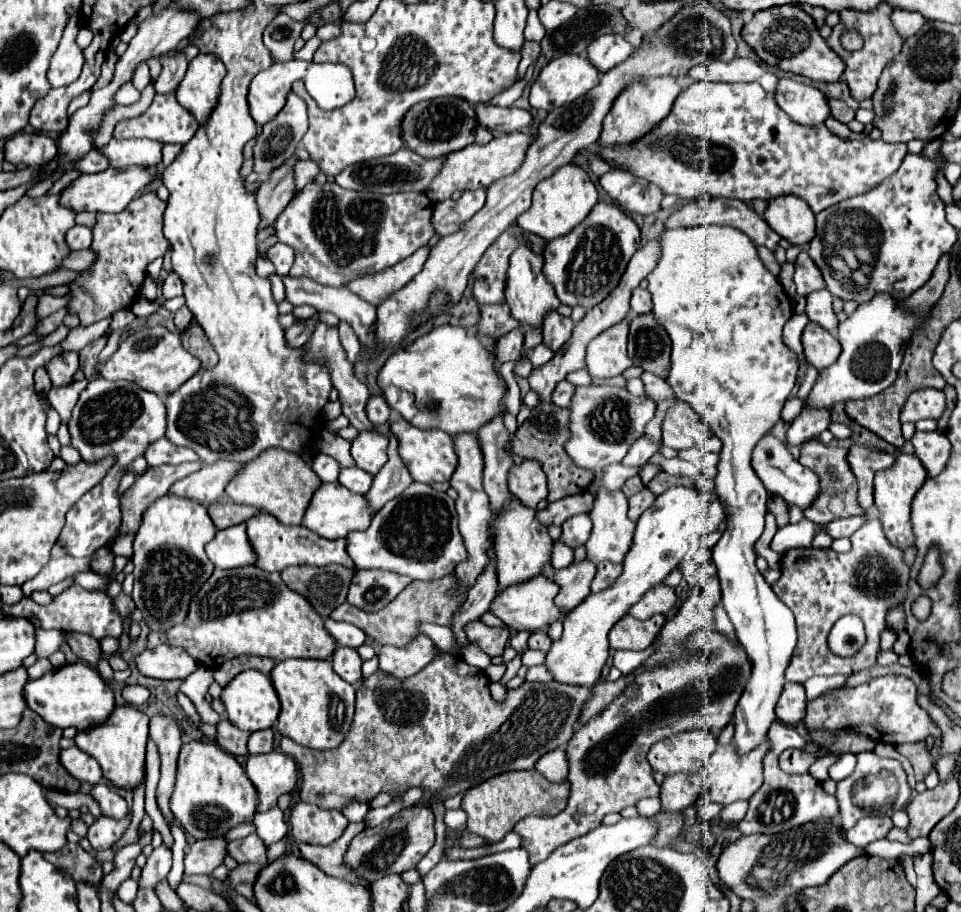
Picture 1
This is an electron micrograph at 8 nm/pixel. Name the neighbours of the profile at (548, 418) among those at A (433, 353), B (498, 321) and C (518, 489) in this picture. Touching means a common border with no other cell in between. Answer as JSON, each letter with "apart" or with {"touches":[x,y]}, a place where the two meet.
{"A":"apart","B":"apart","C":{"touches":[543,472]}}

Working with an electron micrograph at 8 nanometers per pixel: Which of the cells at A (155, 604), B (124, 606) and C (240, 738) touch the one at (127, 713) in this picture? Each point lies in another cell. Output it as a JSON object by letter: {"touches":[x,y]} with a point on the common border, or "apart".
{"A":"apart","B":"apart","C":"apart"}

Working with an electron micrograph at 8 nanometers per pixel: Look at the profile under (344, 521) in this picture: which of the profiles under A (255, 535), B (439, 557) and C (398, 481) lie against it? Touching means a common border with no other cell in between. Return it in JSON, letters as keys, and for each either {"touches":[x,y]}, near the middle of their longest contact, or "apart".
{"A":{"touches":[319,535]},"B":{"touches":[361,530]},"C":{"touches":[367,503]}}

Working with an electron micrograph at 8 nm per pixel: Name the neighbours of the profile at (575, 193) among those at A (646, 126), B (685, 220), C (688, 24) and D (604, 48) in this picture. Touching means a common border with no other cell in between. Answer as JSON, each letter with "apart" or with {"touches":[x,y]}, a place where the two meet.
{"A":"apart","B":"apart","C":{"touches":[535,187]},"D":"apart"}

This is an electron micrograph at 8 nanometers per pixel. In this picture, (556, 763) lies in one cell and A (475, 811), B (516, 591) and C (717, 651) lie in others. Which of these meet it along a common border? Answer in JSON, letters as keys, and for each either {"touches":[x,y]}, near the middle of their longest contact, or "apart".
{"A":{"touches":[547,778]},"B":"apart","C":{"touches":[567,762]}}

